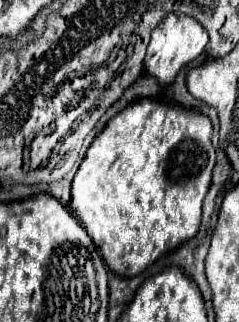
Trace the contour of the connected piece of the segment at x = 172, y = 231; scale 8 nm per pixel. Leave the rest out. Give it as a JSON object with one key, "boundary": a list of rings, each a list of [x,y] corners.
{"boundary":[[[142,98],[118,112],[90,144],[74,180],[72,214],[98,246],[104,262],[122,278],[140,274],[162,254],[178,248],[198,234],[204,192],[210,188],[216,152],[210,142],[212,122],[208,116],[178,104]]]}

